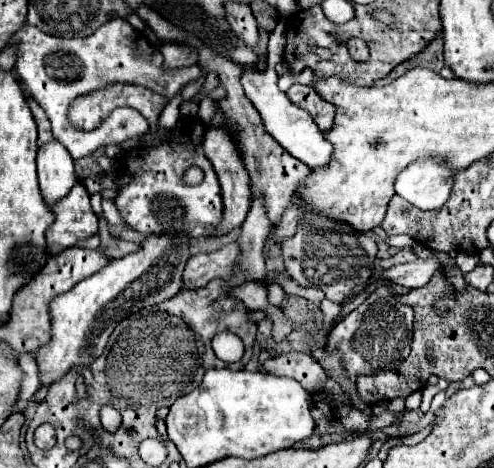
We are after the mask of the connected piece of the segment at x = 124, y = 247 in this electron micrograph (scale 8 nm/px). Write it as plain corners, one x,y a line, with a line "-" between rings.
99,216
99,236
101,236
101,246
105,248
105,252
107,252
109,258
123,258
123,256
127,256
131,252
141,250
139,244
131,244
131,242
125,242
125,240
113,242
105,216

